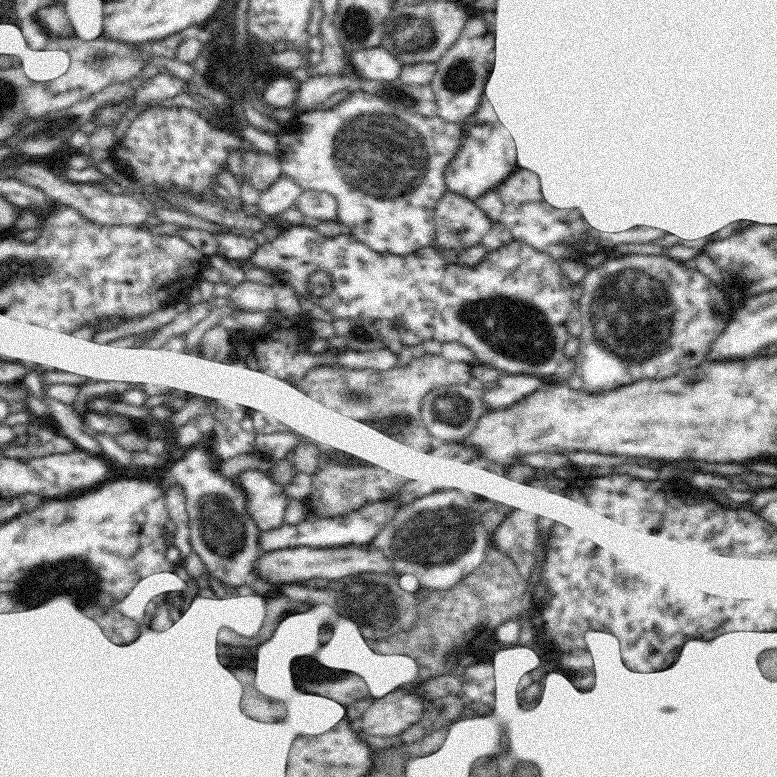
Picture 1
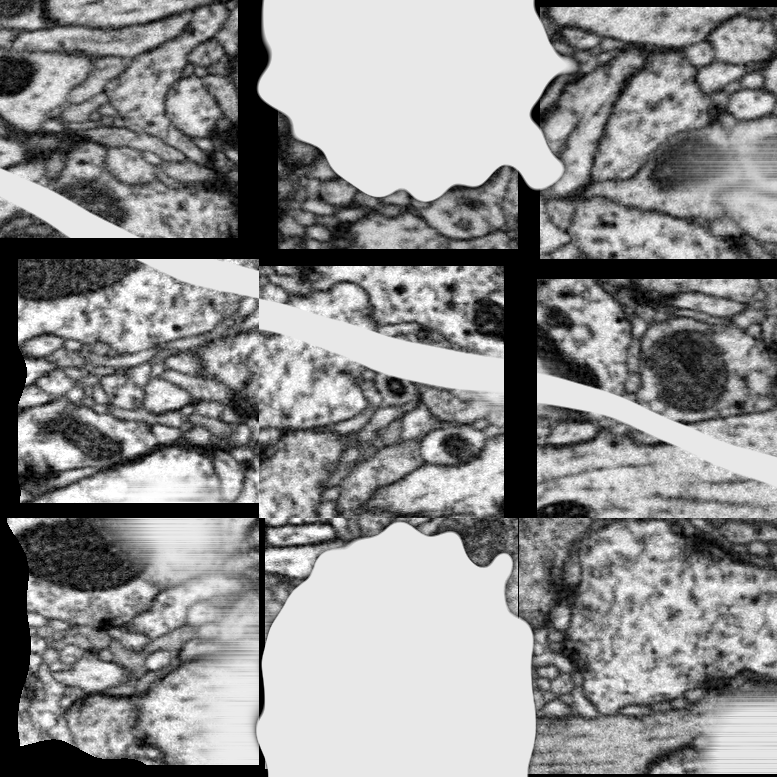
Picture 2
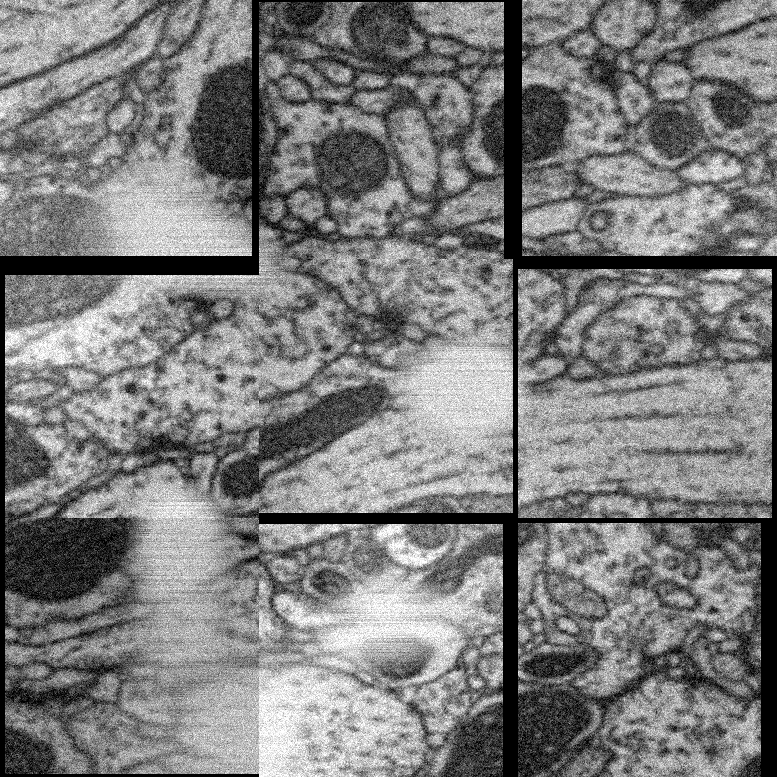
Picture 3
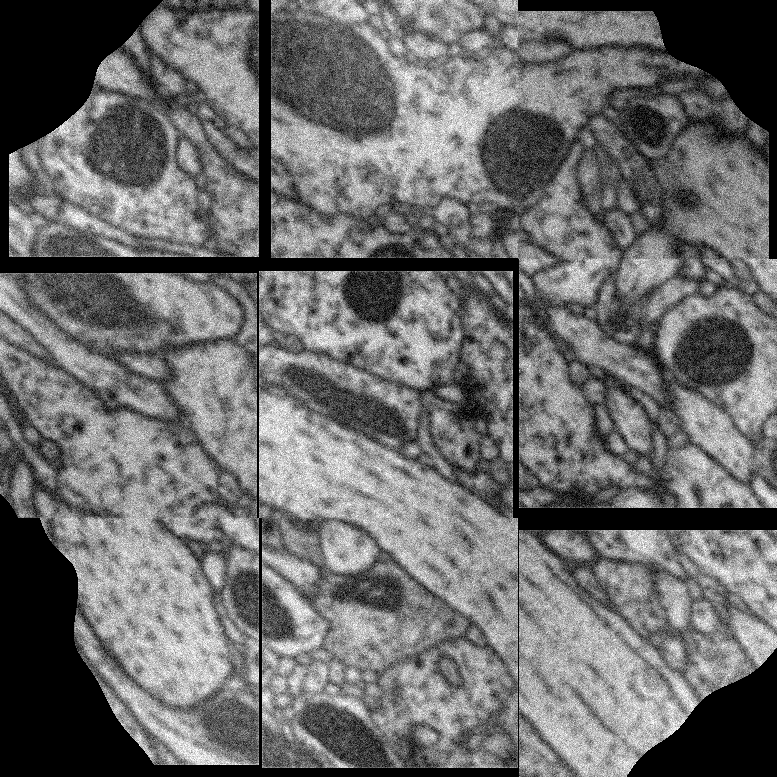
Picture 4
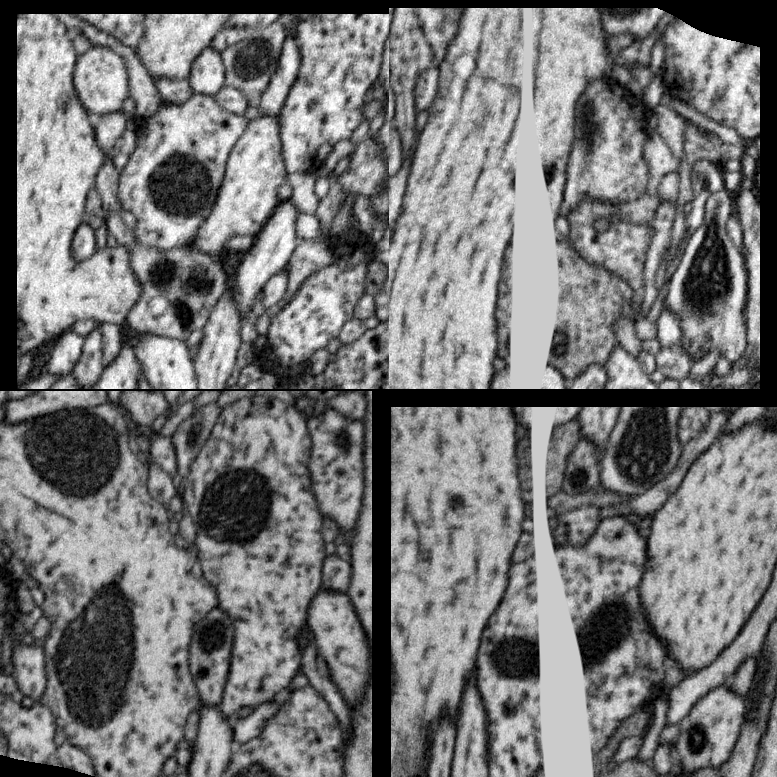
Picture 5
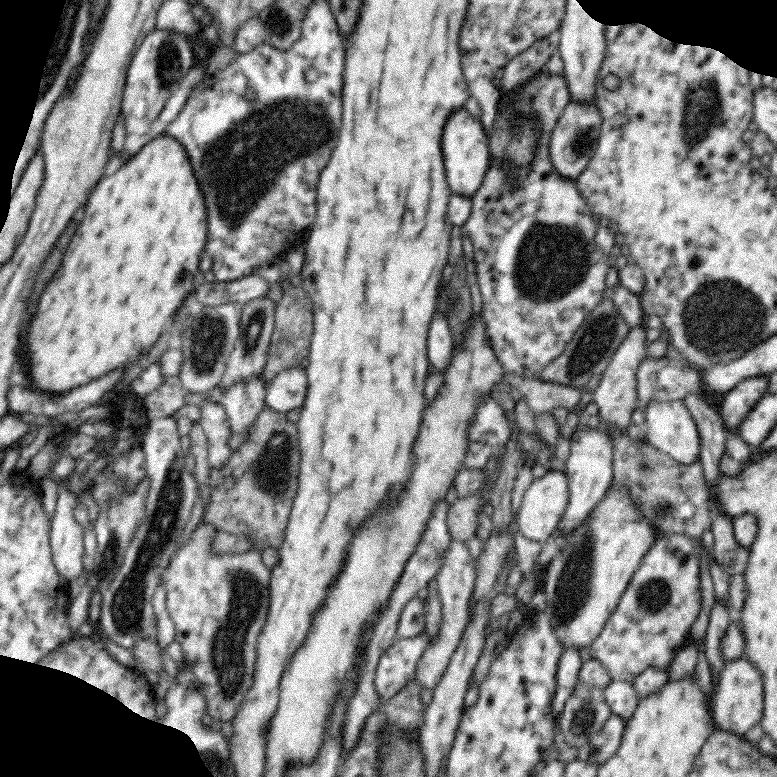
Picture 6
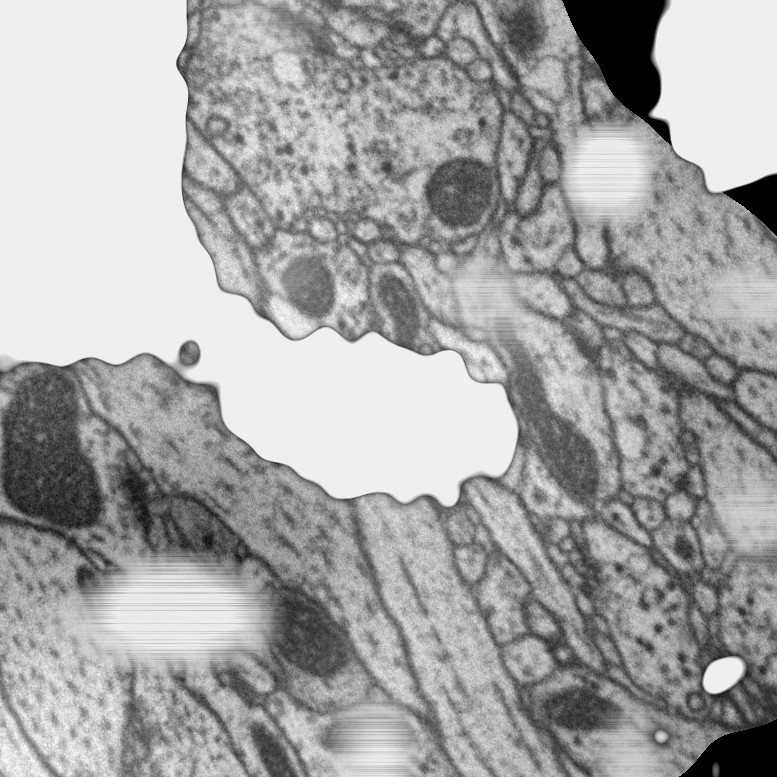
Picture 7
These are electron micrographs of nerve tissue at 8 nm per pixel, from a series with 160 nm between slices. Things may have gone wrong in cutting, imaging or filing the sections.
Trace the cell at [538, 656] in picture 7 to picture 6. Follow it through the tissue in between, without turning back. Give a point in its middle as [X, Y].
[397, 665]

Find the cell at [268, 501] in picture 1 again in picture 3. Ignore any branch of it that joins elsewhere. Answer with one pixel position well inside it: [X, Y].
[264, 438]

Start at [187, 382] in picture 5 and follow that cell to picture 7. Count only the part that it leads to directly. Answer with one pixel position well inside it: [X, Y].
[542, 293]

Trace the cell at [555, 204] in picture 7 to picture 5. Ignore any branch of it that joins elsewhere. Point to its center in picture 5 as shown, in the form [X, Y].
[69, 347]

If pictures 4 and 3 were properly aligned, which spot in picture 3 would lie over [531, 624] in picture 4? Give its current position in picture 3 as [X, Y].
[595, 436]

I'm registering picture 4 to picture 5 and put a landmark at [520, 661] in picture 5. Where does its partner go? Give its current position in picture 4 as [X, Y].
[127, 439]

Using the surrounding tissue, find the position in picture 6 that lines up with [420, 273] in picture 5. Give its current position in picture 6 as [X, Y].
[369, 504]

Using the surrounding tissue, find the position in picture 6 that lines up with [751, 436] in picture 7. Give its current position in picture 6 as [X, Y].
[715, 696]

